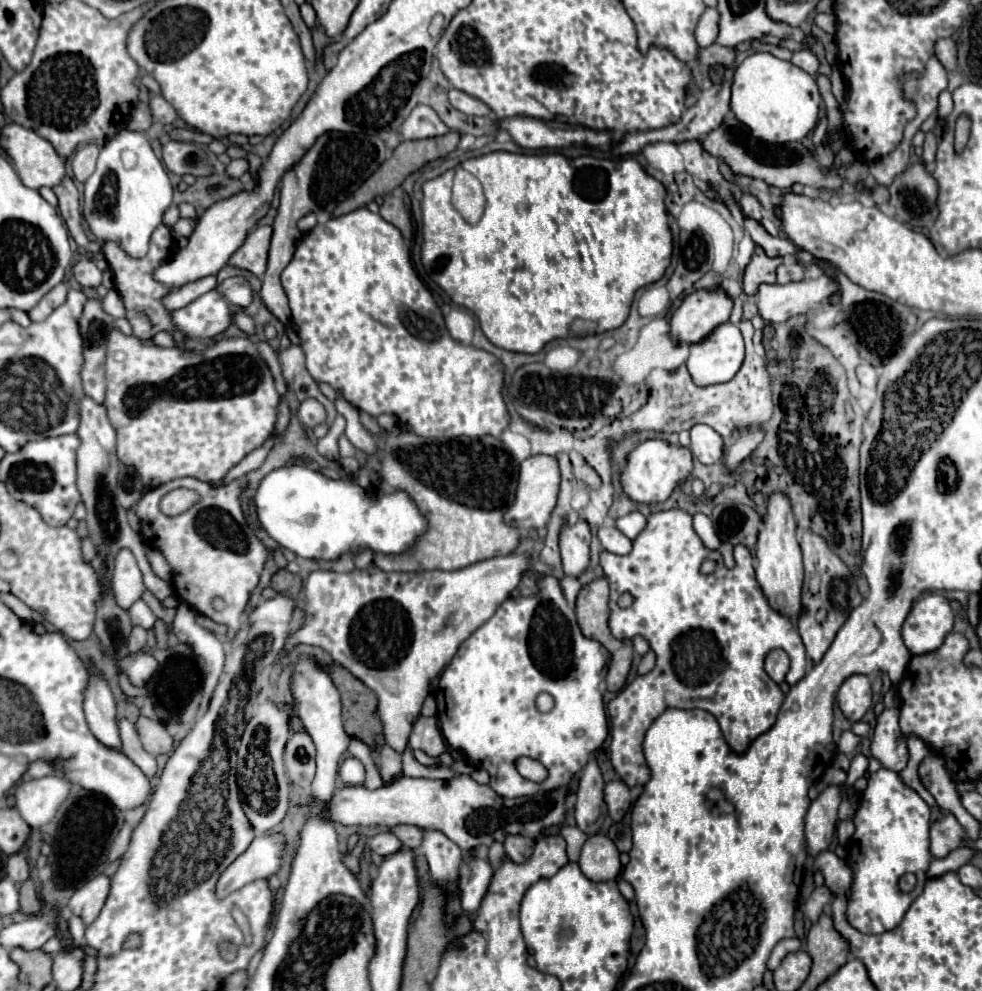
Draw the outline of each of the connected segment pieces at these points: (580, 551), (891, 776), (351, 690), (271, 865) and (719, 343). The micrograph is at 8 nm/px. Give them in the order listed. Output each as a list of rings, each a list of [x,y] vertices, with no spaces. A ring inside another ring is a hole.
[[[578,520],[574,524],[566,522],[560,530],[560,552],[564,574],[578,576],[586,570],[590,562],[590,526],[586,520]]]
[[[880,768],[868,778],[866,792],[860,794],[860,808],[854,816],[856,824],[856,852],[852,852],[850,866],[854,870],[854,884],[848,898],[848,920],[864,934],[882,934],[896,928],[908,906],[920,896],[930,856],[930,806],[912,790],[898,772]],[[912,872],[916,886],[912,892],[898,890],[898,880]]]
[[[322,666],[322,670],[328,670],[338,692],[344,692],[342,720],[346,734],[350,738],[366,742],[370,750],[374,750],[376,734],[382,732],[382,726],[378,726],[378,716],[376,716],[376,702],[378,702],[376,694],[342,666]]]
[[[282,834],[260,836],[242,852],[220,876],[216,884],[216,896],[226,898],[236,892],[240,886],[254,882],[258,878],[270,878],[280,868],[280,858],[284,852]]]
[[[724,322],[704,342],[690,346],[690,356],[686,360],[686,366],[688,366],[690,378],[692,378],[692,382],[696,382],[696,386],[712,386],[712,384],[730,382],[736,376],[736,372],[740,370],[742,360],[744,360],[742,334],[736,324]]]

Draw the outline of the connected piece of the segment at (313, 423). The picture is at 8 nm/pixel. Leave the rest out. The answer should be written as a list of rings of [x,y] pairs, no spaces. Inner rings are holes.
[[[306,398],[304,402],[300,402],[296,416],[304,428],[316,428],[326,420],[326,410],[316,398]]]

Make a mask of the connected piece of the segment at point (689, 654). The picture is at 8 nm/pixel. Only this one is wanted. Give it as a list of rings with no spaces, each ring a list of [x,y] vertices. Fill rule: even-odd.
[[[678,508],[666,510],[666,512],[650,514],[650,516],[648,516],[646,528],[644,528],[644,530],[638,534],[638,538],[634,540],[634,550],[632,550],[630,554],[626,554],[626,556],[616,556],[616,554],[610,554],[610,552],[602,552],[602,554],[600,554],[600,566],[602,566],[602,570],[604,570],[604,576],[606,576],[608,584],[610,584],[610,618],[608,618],[608,626],[610,626],[610,630],[612,630],[612,636],[618,638],[618,640],[622,640],[622,638],[624,638],[624,640],[632,640],[634,636],[642,636],[644,640],[648,640],[650,648],[652,648],[654,654],[656,654],[656,666],[654,666],[654,670],[643,676],[638,675],[638,678],[634,678],[634,680],[626,686],[626,690],[622,690],[622,692],[608,704],[608,716],[610,716],[610,762],[612,762],[612,766],[614,766],[618,778],[620,778],[634,794],[638,794],[638,792],[642,790],[642,786],[644,786],[644,784],[648,782],[648,778],[650,778],[650,770],[648,770],[648,766],[646,766],[646,762],[644,762],[644,754],[642,754],[642,740],[644,740],[644,734],[646,734],[646,730],[650,728],[650,724],[666,710],[666,706],[672,706],[672,708],[702,708],[702,710],[708,710],[710,714],[716,716],[716,720],[718,720],[718,724],[720,724],[720,728],[722,728],[722,732],[724,732],[724,738],[726,738],[726,742],[730,744],[730,748],[732,748],[734,752],[744,752],[744,750],[750,746],[750,742],[752,742],[754,738],[758,738],[762,732],[766,732],[766,730],[776,722],[778,710],[780,710],[782,700],[784,700],[784,694],[782,694],[780,686],[778,686],[770,676],[766,676],[766,670],[764,670],[764,658],[766,658],[766,654],[772,652],[774,648],[782,648],[788,654],[791,664],[785,681],[790,686],[795,685],[806,674],[807,670],[804,669],[806,664],[806,650],[804,644],[802,644],[802,638],[798,636],[798,630],[792,626],[792,622],[790,622],[788,618],[780,616],[776,610],[770,608],[768,600],[764,598],[764,594],[762,594],[762,590],[760,590],[760,586],[758,586],[758,582],[756,582],[752,558],[748,558],[748,554],[750,554],[750,550],[748,550],[746,546],[736,546],[736,548],[734,548],[736,566],[734,566],[734,568],[726,568],[724,562],[722,562],[720,552],[718,552],[718,550],[706,548],[704,542],[700,540],[700,536],[694,532],[694,528],[692,528],[692,516],[690,516],[688,512],[684,512],[684,510],[678,510]],[[706,558],[712,558],[712,560],[718,562],[718,568],[716,568],[712,574],[708,574],[708,576],[700,574],[700,564],[702,564]],[[624,592],[630,592],[630,594],[636,598],[634,604],[628,606],[628,608],[620,608],[620,606],[618,606],[618,598],[620,598]]]

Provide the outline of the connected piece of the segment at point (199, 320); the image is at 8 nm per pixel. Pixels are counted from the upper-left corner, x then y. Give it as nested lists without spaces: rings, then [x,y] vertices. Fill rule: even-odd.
[[[210,290],[190,302],[188,306],[172,312],[174,326],[184,332],[186,338],[214,338],[228,330],[232,314],[228,302],[216,290]]]

